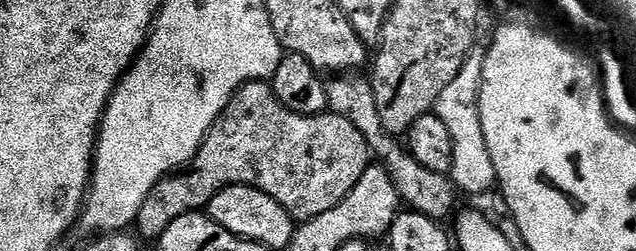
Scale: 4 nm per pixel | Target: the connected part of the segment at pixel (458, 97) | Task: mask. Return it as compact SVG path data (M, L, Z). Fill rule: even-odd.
M474 49L465 59L463 69L455 73L455 81L439 93L435 114L443 125L447 125L451 133L453 146L453 170L451 178L457 186L458 192L469 195L485 195L489 190L497 187L495 161L491 161L491 152L487 150L487 137L483 137L483 121L479 113L479 97L481 96L481 82L483 81L483 65L485 51Z

